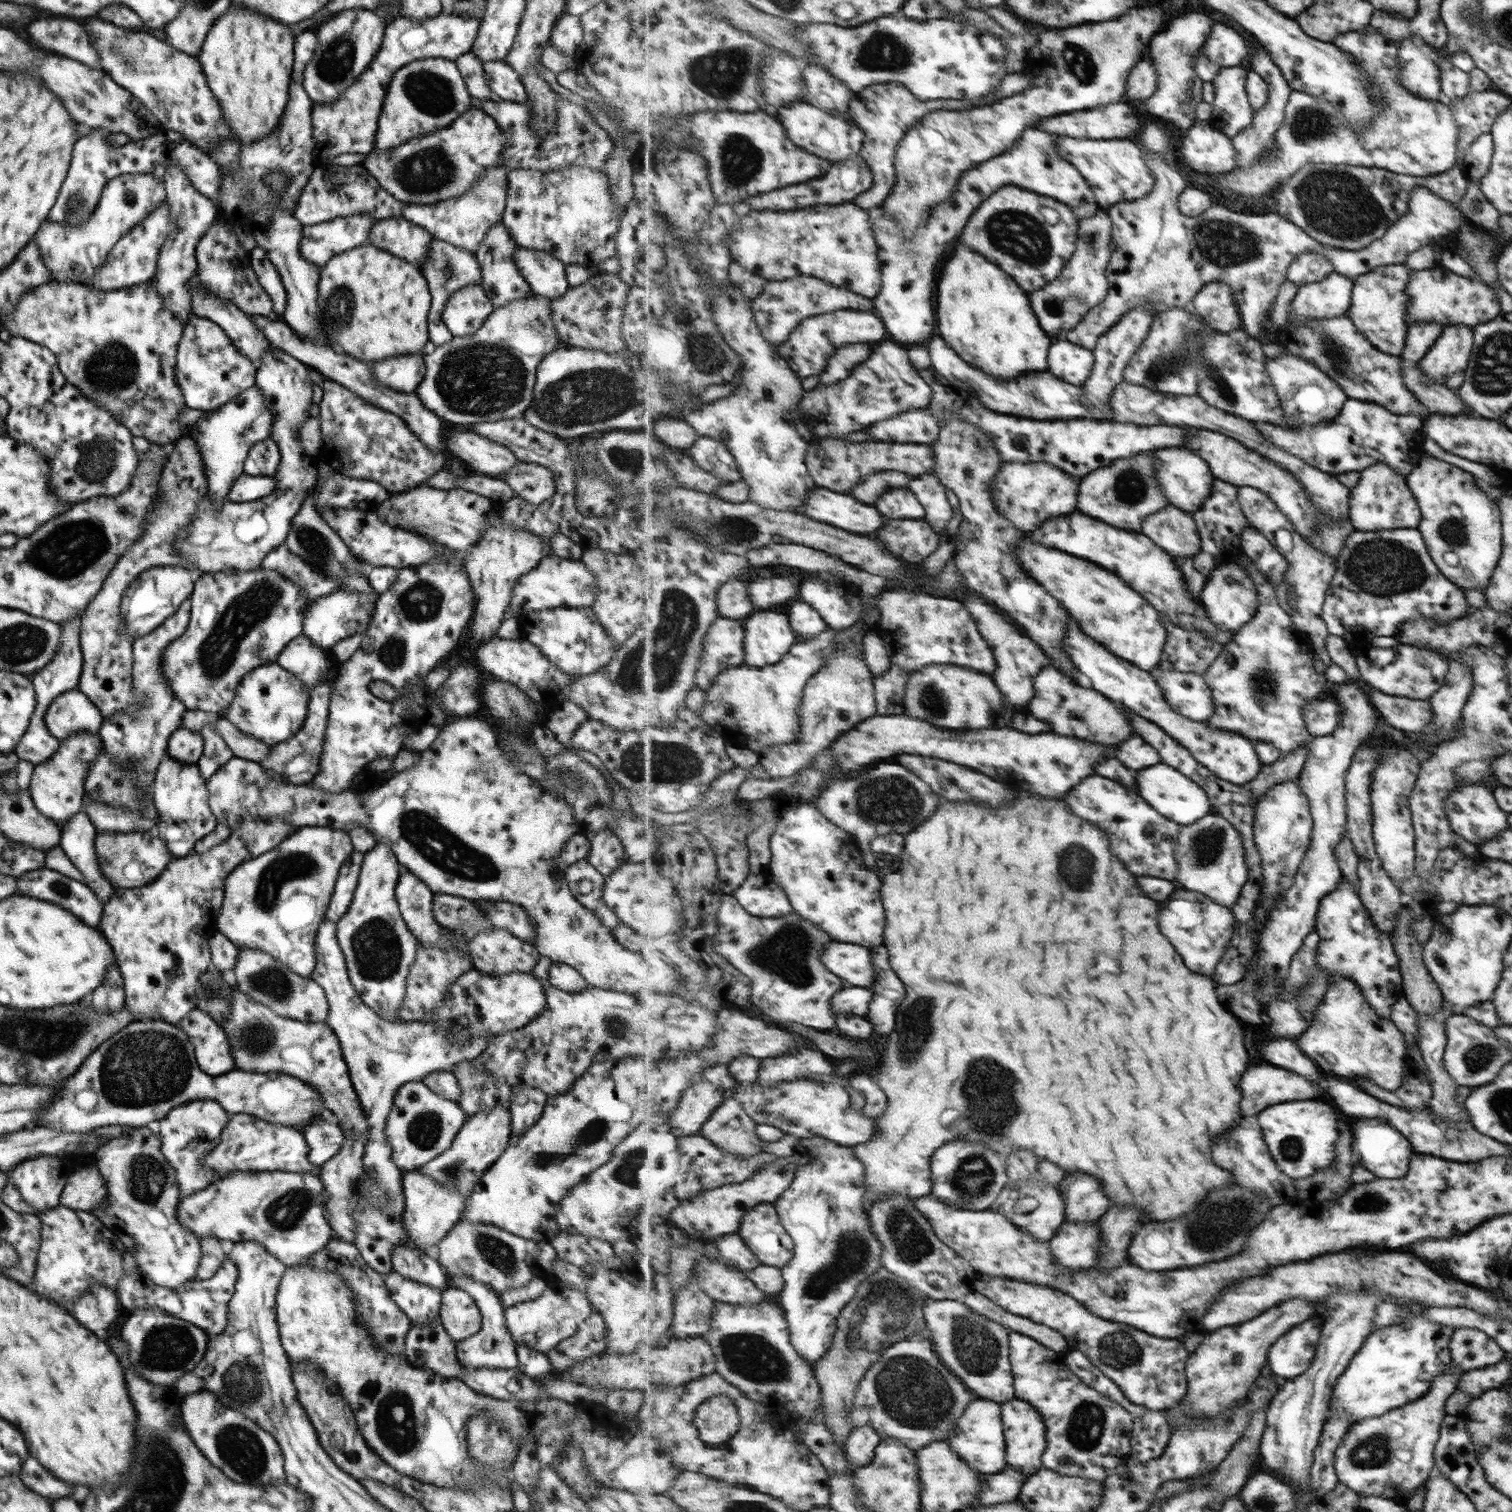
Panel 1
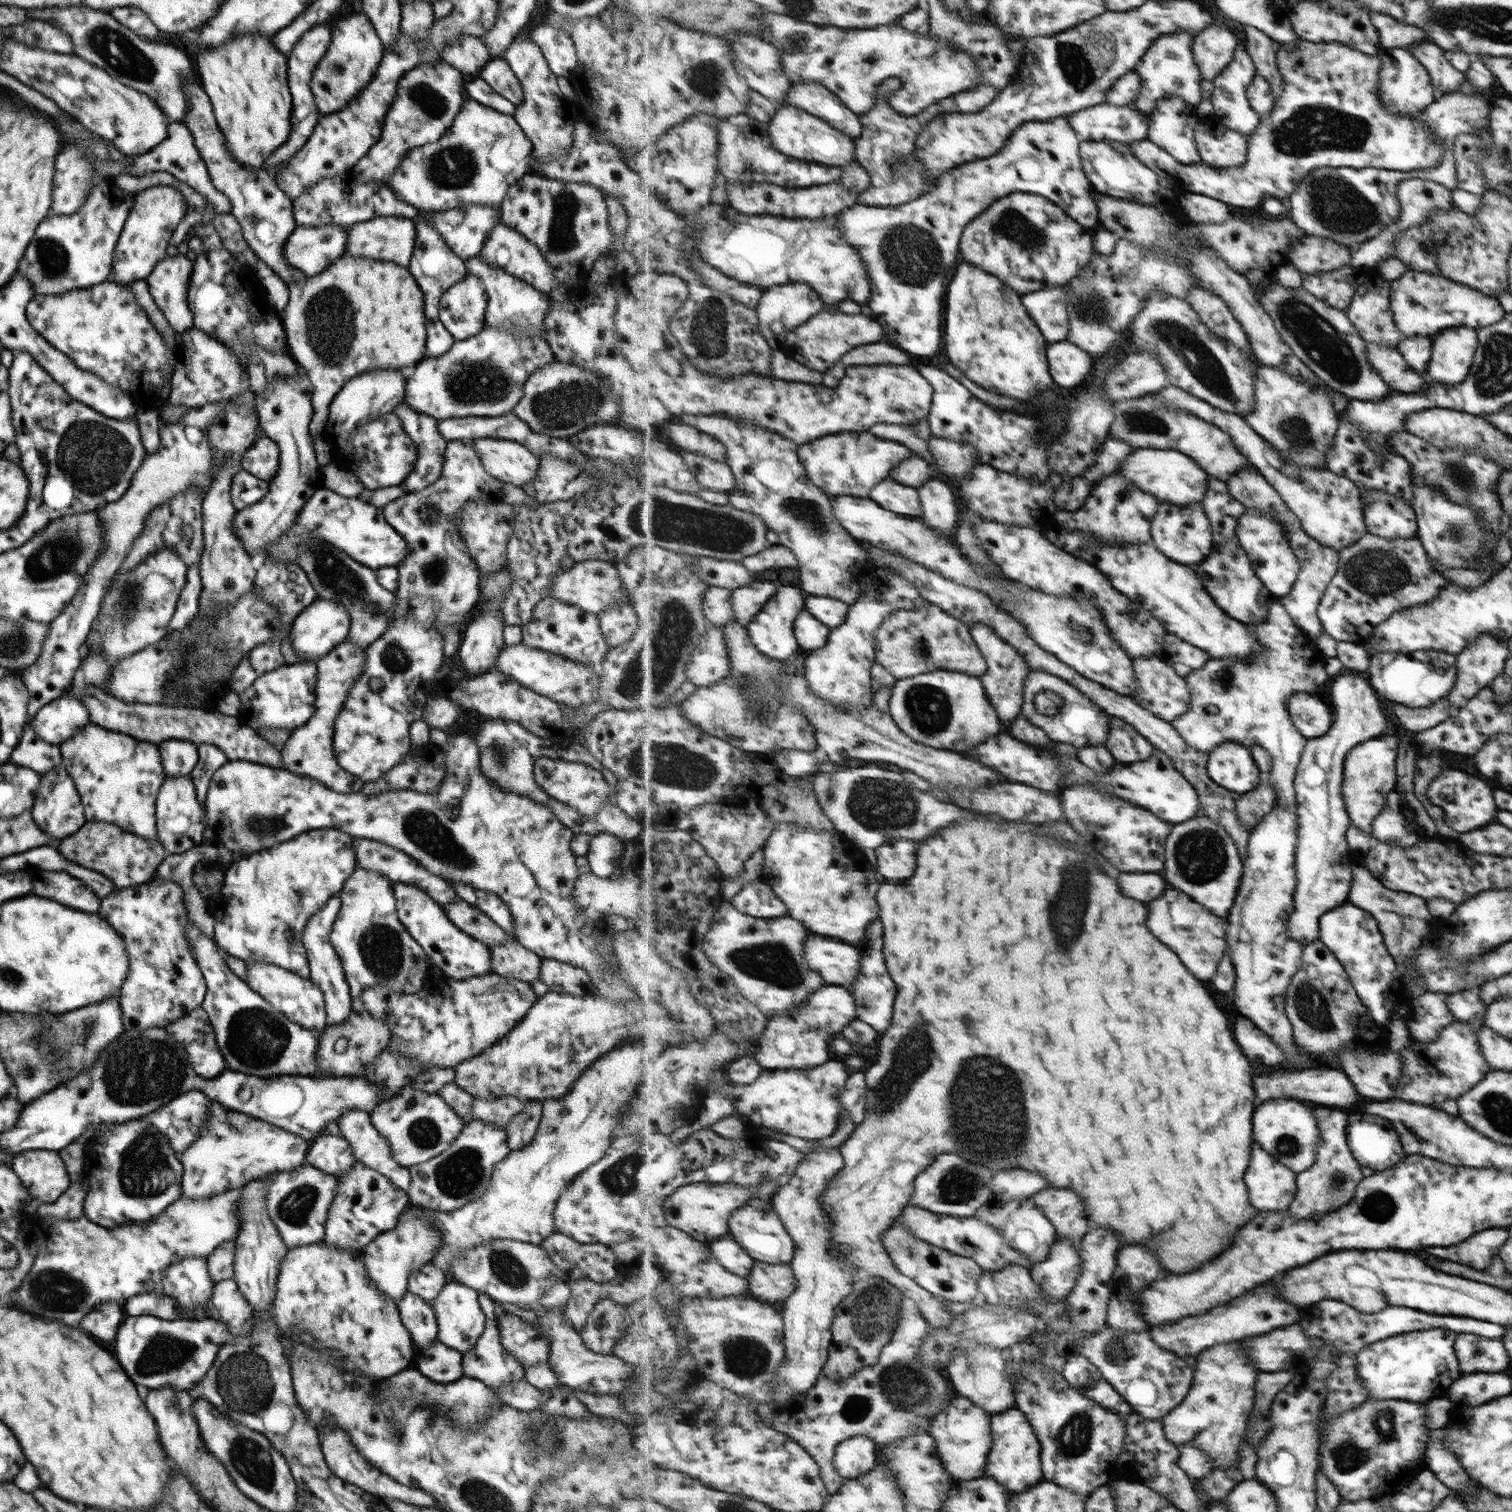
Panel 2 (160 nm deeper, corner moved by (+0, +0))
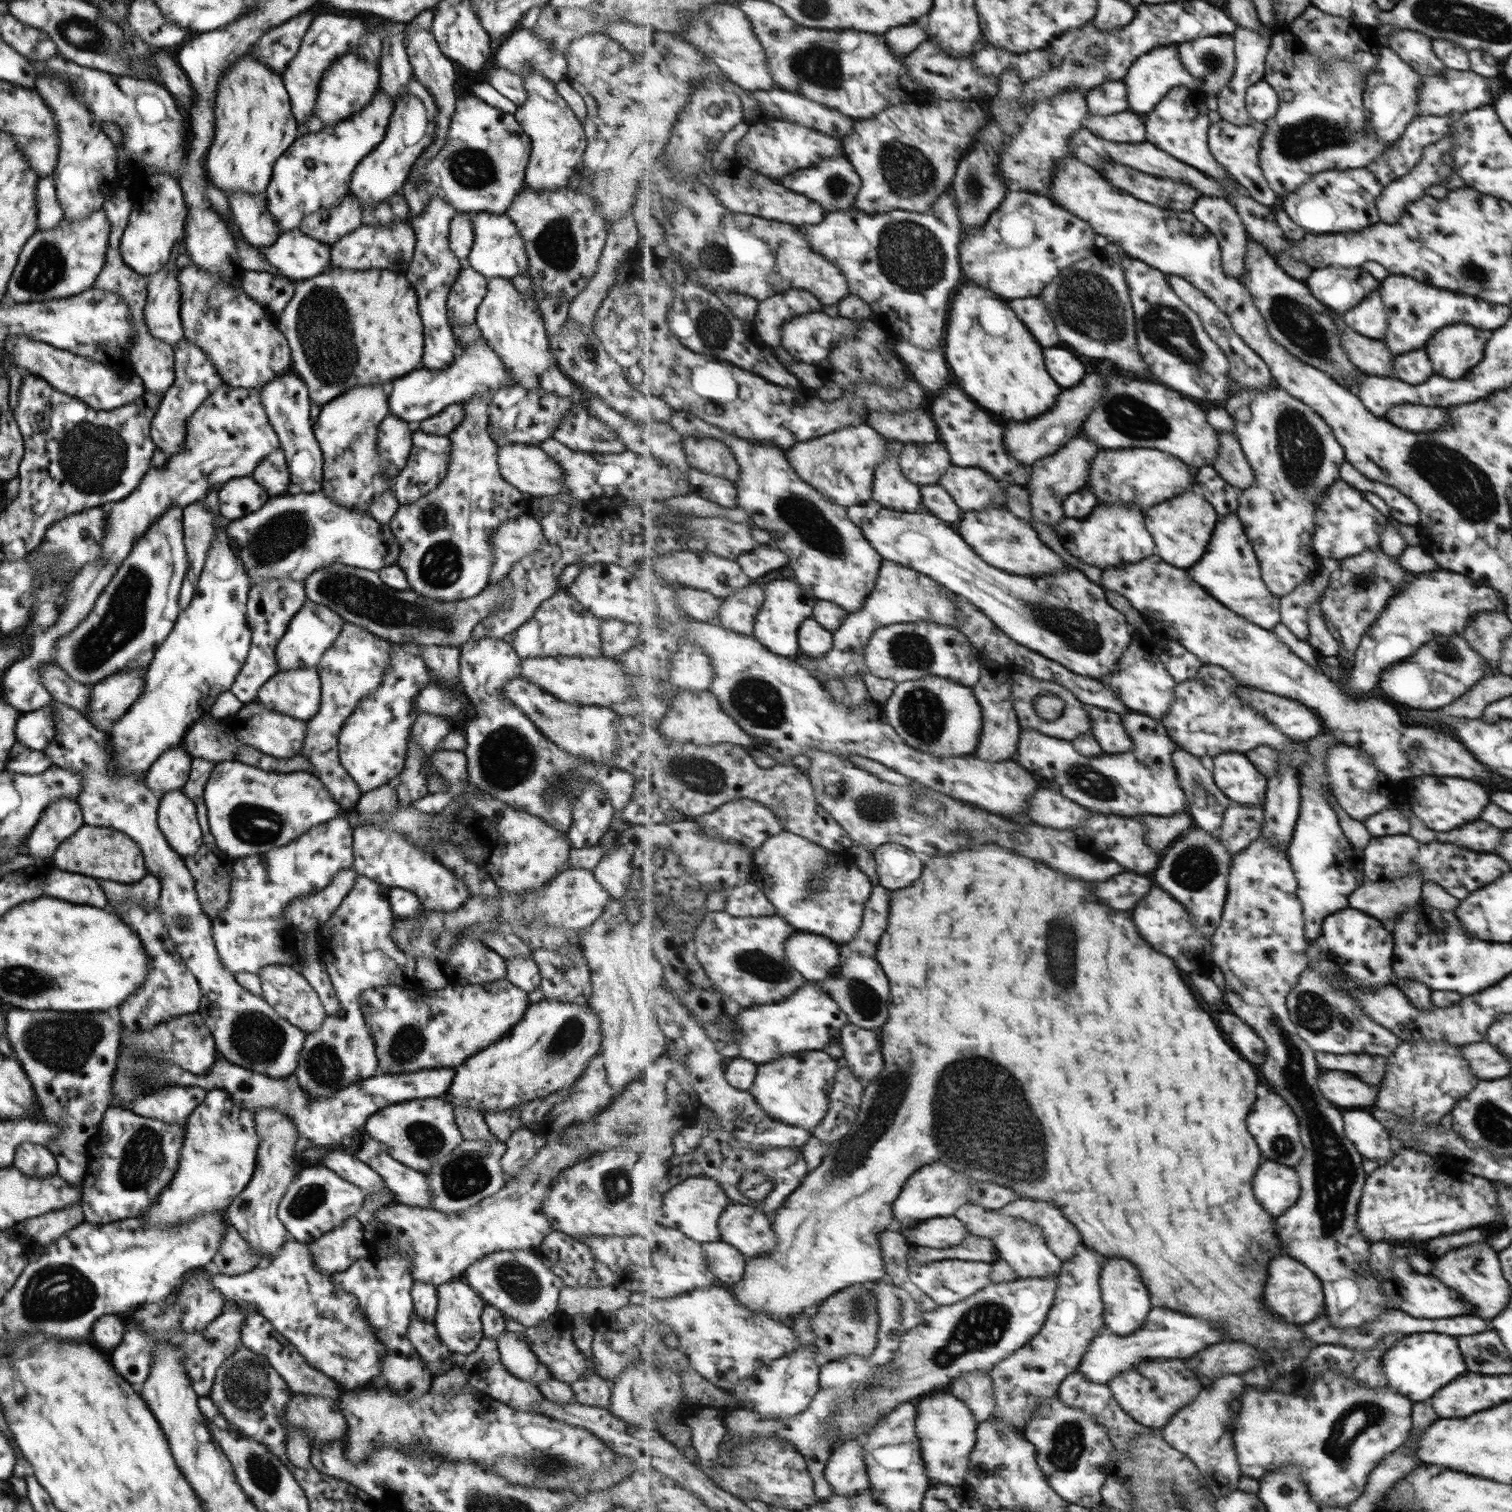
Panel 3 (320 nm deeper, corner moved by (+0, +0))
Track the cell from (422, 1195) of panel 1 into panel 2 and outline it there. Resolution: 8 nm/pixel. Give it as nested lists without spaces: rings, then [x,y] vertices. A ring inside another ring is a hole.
[[[409,1203],[409,1205],[405,1208],[406,1214],[400,1214],[397,1218],[397,1223],[395,1224],[395,1227],[392,1230],[383,1232],[381,1235],[375,1236],[375,1238],[372,1238],[363,1248],[361,1252],[359,1252],[360,1255],[360,1261],[363,1263],[365,1272],[366,1272],[366,1277],[370,1280],[370,1284],[374,1286],[377,1290],[380,1290],[383,1294],[386,1294],[388,1296],[388,1299],[391,1302],[394,1302],[397,1304],[399,1300],[401,1300],[401,1297],[406,1293],[406,1286],[407,1286],[407,1279],[408,1279],[408,1274],[410,1271],[417,1270],[422,1264],[425,1264],[430,1260],[430,1258],[434,1255],[434,1252],[436,1251],[436,1248],[439,1246],[440,1243],[440,1237],[439,1233],[437,1233],[437,1229],[435,1227],[431,1227],[431,1223],[429,1223],[429,1216],[428,1214],[431,1211],[435,1210],[428,1210],[428,1208],[425,1208],[421,1204],[412,1204]]]

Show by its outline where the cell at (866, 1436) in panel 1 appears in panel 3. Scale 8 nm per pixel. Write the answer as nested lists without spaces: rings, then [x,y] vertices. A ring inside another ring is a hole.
[[[862,1439],[850,1440],[834,1449],[825,1471],[835,1495],[857,1496],[868,1490],[870,1476]]]

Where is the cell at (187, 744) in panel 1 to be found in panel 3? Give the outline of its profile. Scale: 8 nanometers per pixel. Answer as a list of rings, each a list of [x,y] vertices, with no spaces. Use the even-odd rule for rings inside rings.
[[[182,744],[165,751],[143,774],[145,786],[158,799],[166,792],[180,790],[187,780],[191,761]]]

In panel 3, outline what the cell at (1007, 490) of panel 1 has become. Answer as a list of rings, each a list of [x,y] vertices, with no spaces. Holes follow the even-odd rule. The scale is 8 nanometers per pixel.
[[[951,465],[939,482],[966,511],[980,511],[990,504],[1007,504],[1007,494],[992,474],[981,467]]]

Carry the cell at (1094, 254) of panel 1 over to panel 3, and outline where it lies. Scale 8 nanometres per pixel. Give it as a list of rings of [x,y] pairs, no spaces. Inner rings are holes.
[[[1039,297],[1011,300],[1011,308],[1015,308],[1017,316],[1027,324],[1027,328],[1033,332],[1033,336],[1039,340],[1039,344],[1057,346],[1061,342],[1055,320],[1049,314],[1045,302],[1039,300]]]

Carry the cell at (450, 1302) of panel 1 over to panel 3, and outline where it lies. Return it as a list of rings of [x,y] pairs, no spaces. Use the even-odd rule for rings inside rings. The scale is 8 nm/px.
[[[461,1279],[437,1285],[435,1292],[436,1313],[432,1323],[438,1339],[458,1358],[473,1352],[483,1338],[480,1314],[487,1304]]]

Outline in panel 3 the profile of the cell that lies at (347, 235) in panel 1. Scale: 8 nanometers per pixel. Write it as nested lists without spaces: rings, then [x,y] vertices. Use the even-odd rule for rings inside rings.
[[[298,228],[281,233],[269,246],[259,247],[257,251],[267,265],[290,280],[305,280],[325,273],[331,260],[329,244],[303,234]]]

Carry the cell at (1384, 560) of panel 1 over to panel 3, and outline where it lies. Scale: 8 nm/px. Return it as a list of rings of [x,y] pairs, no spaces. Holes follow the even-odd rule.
[[[1381,547],[1338,561],[1337,572],[1324,588],[1319,606],[1321,618],[1335,627],[1344,651],[1355,653],[1359,640],[1366,633],[1367,627],[1383,612],[1390,596],[1396,595],[1400,586],[1413,577],[1413,572],[1403,570],[1394,557],[1385,554]]]

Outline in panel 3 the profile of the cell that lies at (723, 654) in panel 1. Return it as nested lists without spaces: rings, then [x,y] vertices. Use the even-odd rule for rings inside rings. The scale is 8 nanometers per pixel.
[[[684,642],[672,656],[671,684],[678,690],[701,692],[710,690],[715,679],[715,668],[707,652],[697,645]]]

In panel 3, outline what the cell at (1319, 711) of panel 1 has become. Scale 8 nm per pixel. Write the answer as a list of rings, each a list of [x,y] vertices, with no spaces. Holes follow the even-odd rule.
[[[1239,687],[1238,696],[1293,740],[1306,742],[1325,730],[1318,716],[1298,700],[1253,687]]]

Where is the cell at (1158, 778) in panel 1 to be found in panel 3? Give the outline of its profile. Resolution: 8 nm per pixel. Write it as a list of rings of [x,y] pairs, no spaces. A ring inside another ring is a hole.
[[[1129,709],[1126,713],[1122,714],[1123,724],[1127,729],[1127,732],[1130,734],[1130,737],[1133,739],[1133,743],[1135,743],[1135,748],[1131,750],[1131,752],[1125,752],[1125,754],[1109,754],[1105,753],[1103,756],[1097,757],[1089,757],[1083,756],[1075,749],[1075,746],[1072,744],[1070,740],[1061,740],[1061,738],[1055,738],[1052,736],[1044,735],[1042,732],[1038,730],[1033,730],[1031,728],[1023,728],[1021,739],[1019,742],[1019,759],[1020,763],[1025,766],[1025,768],[1030,771],[1030,773],[1034,776],[1034,779],[1038,782],[1040,788],[1047,788],[1049,790],[1054,790],[1055,792],[1059,792],[1078,802],[1081,806],[1087,807],[1090,810],[1094,810],[1094,812],[1101,812],[1103,814],[1123,814],[1123,816],[1137,816],[1137,814],[1157,814],[1157,816],[1173,816],[1174,814],[1179,814],[1181,812],[1189,812],[1187,808],[1185,808],[1185,804],[1189,806],[1188,802],[1185,802],[1185,792],[1183,792],[1183,788],[1177,784],[1177,780],[1179,780],[1177,774],[1178,771],[1174,767],[1174,757],[1173,753],[1175,753],[1175,743],[1173,742],[1173,738],[1169,736],[1169,732],[1167,730],[1166,725],[1163,724],[1161,719],[1157,720],[1155,717],[1149,716],[1141,711],[1133,711]]]

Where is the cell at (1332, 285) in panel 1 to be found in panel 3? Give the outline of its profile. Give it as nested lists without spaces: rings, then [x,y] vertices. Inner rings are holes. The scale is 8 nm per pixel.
[[[1329,266],[1313,269],[1306,279],[1310,293],[1337,314],[1355,307],[1377,290],[1379,284],[1360,267]]]

